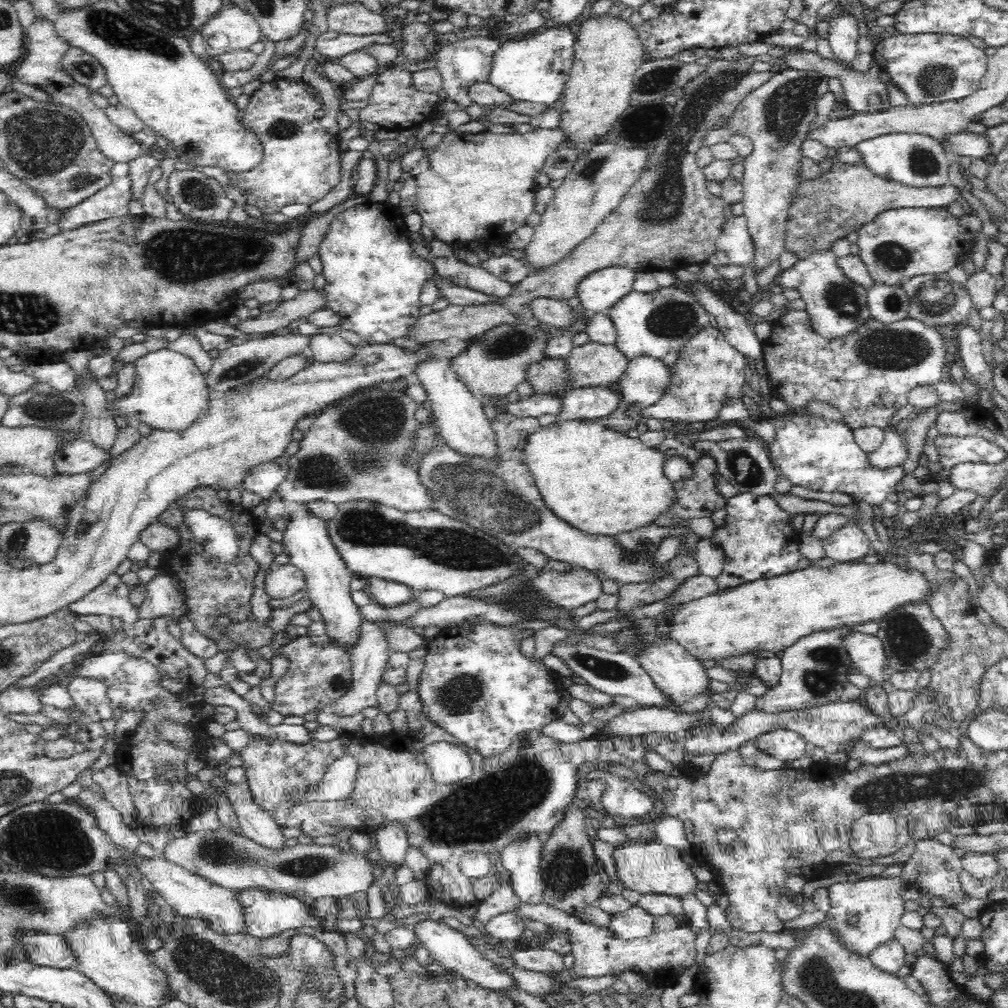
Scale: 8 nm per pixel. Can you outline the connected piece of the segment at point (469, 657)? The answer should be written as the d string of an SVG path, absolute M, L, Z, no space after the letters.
M463 620L455 625L441 628L441 632L429 639L427 644L428 651L424 655L417 693L422 703L422 714L428 722L440 726L455 736L458 742L488 756L501 753L514 737L524 731L541 731L560 715L560 692L565 690L567 681L548 668L540 655L534 653L534 656L526 656L520 650L520 642L535 638L536 630L518 630L486 621Z

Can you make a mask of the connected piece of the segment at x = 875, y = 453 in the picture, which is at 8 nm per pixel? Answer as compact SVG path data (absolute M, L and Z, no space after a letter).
M887 429L880 446L868 453L868 461L885 469L903 466L908 458L908 443L904 440L905 437L900 436L898 431Z

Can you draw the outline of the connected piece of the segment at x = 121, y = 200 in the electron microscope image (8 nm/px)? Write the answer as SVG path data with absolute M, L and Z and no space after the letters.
M116 164L111 169L112 182L72 208L61 210L57 218L60 230L74 230L81 226L104 220L105 218L119 217L128 214L128 202L132 200L132 181L128 164Z

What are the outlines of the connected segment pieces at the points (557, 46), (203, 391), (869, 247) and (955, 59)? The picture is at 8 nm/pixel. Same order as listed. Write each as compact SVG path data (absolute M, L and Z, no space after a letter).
M564 25L544 28L528 38L502 42L492 56L488 83L516 101L552 106L563 95L575 62L577 36Z
M162 349L156 352L149 352L144 356L139 356L133 362L136 378L132 394L126 399L116 399L108 404L108 411L116 418L118 414L126 417L126 422L138 424L144 422L152 429L182 430L187 427L200 413L203 413L207 406L207 400L212 396L206 386L203 373L193 363L191 358L179 352Z
M896 208L877 214L857 231L860 258L876 283L898 285L918 275L947 273L967 252L967 241L947 208Z
M896 35L879 42L874 48L874 61L881 69L886 70L892 85L898 87L908 97L909 103L914 106L932 105L935 103L956 101L967 98L980 88L982 78L986 75L987 61L984 50L973 46L966 38L949 35Z

